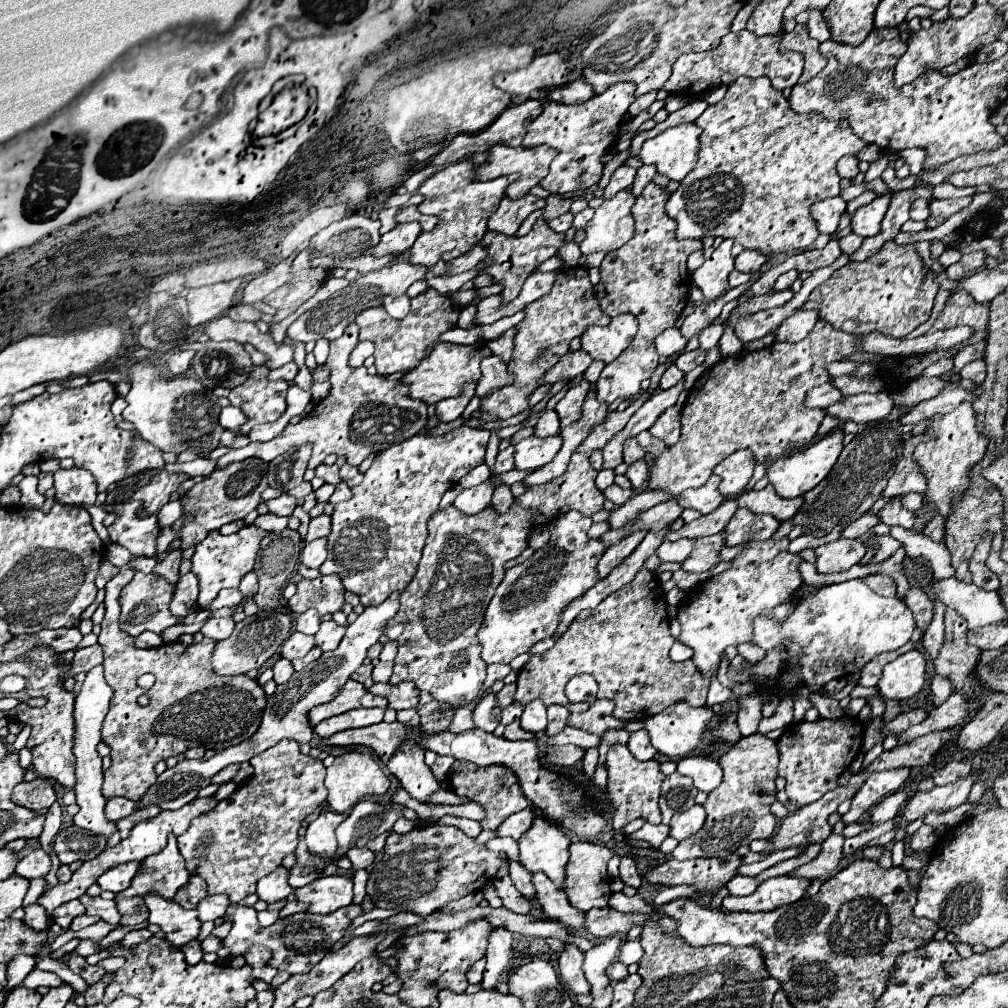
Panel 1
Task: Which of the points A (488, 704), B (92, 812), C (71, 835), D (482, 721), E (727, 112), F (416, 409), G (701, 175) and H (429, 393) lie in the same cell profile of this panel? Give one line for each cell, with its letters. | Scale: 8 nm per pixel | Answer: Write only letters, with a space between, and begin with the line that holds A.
A D
B
C
E G
F
H

